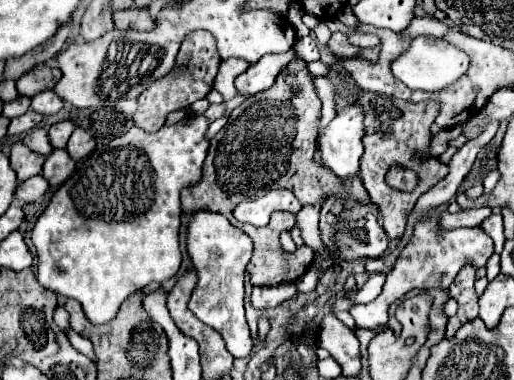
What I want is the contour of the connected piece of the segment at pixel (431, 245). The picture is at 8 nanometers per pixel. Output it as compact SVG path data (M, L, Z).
M419 221L415 225L415 233L411 243L403 249L395 267L387 273L387 281L383 285L381 295L367 305L353 305L351 315L357 327L375 329L379 325L387 325L387 309L393 301L401 299L409 289L447 289L465 261L471 261L475 267L483 267L487 259L493 255L493 241L483 233L481 227L473 229L453 229L447 233L437 233L439 221Z

